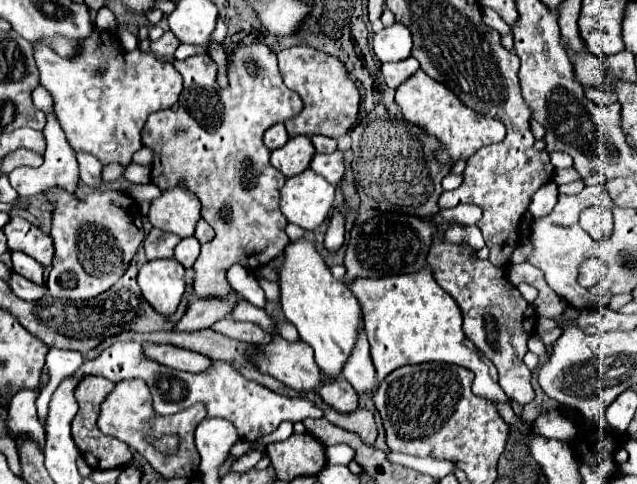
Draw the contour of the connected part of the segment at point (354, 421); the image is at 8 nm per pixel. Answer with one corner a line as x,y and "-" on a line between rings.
302,393
306,399
310,399
312,403
316,403
316,407
322,407
324,411
324,419
328,419
330,423
334,423
336,427
342,427
346,431
352,431
356,433
364,443
368,445
374,445
376,437
378,437
378,431
376,431
376,421
374,421
374,415
366,409
358,409
354,413
348,413
348,415
342,415
338,411
334,411
332,407
328,407
318,393

